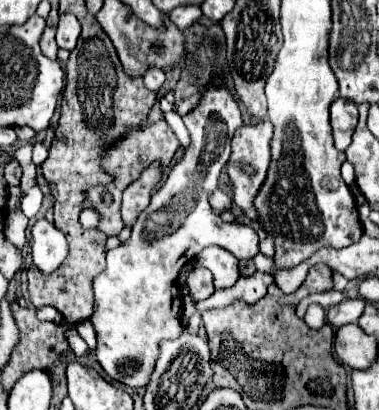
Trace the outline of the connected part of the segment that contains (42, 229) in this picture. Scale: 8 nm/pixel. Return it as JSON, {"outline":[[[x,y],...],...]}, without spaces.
{"outline":[[[39,218],[31,228],[31,248],[33,248],[33,262],[43,272],[49,274],[61,266],[67,258],[69,244],[65,234],[55,228],[53,222]]]}

